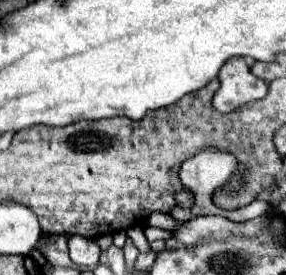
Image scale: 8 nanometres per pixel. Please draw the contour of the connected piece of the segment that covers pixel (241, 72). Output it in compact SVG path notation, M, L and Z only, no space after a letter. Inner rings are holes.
M230 58L220 74L220 88L212 100L218 112L232 112L248 102L262 100L268 94L268 82L256 78L244 58Z

